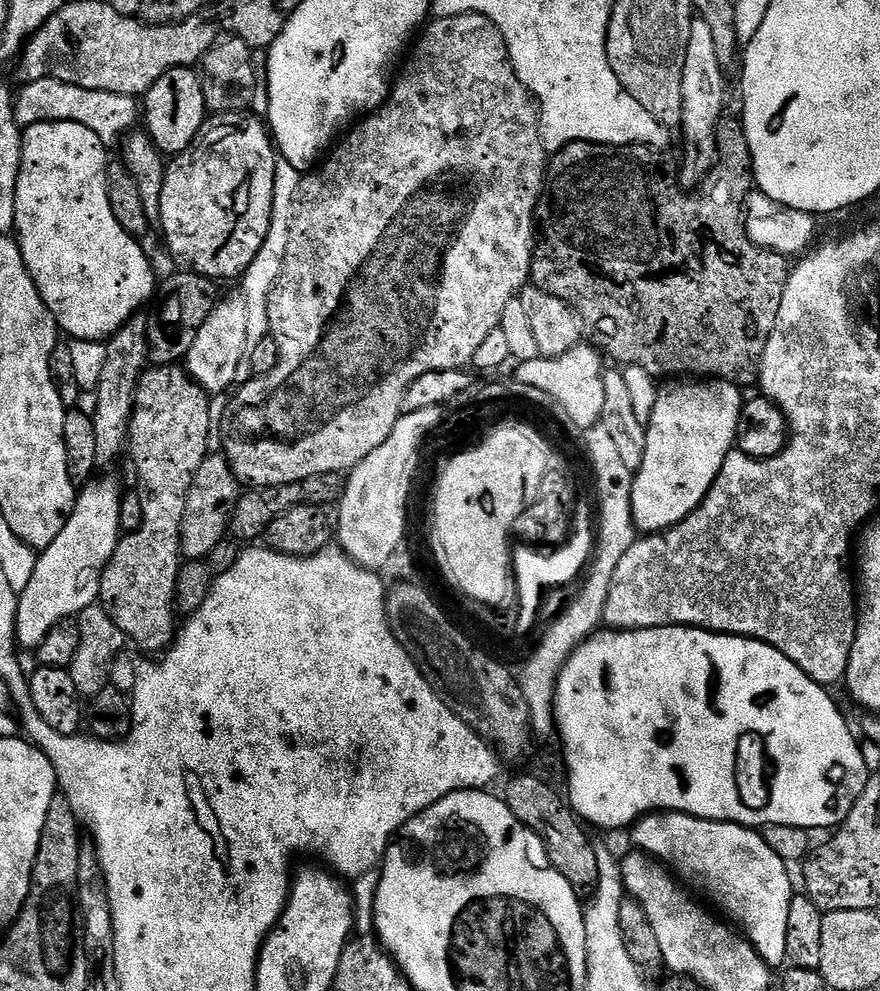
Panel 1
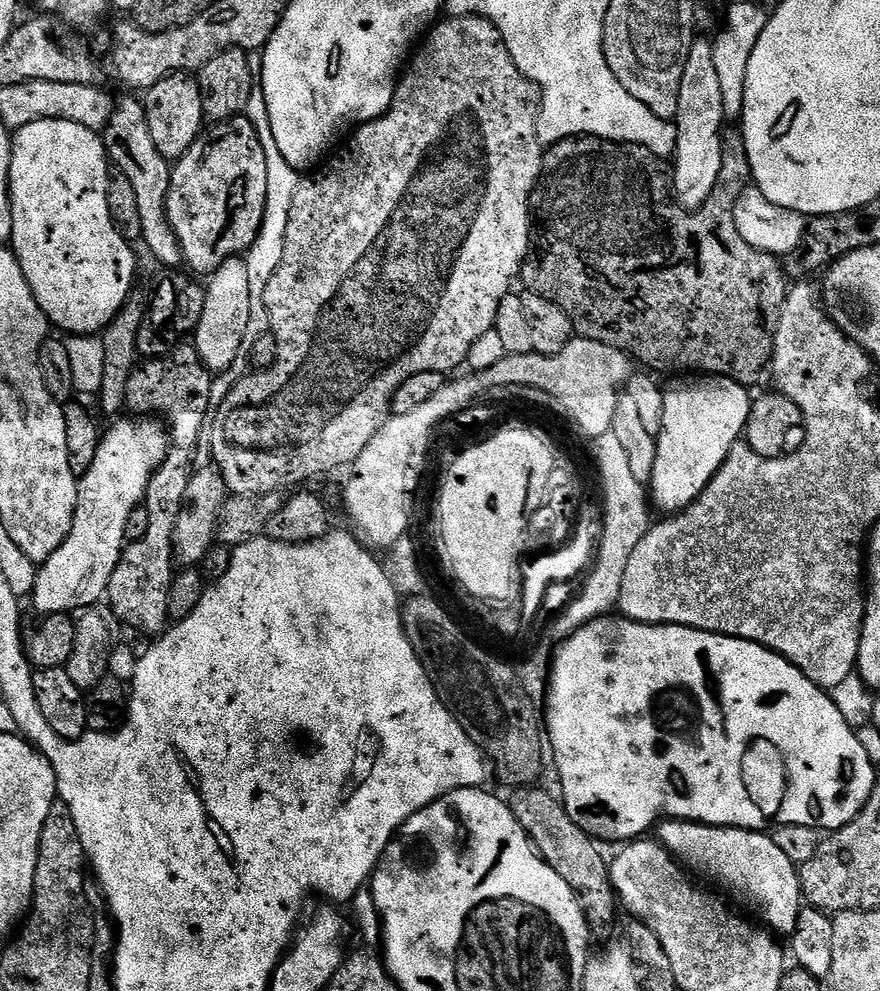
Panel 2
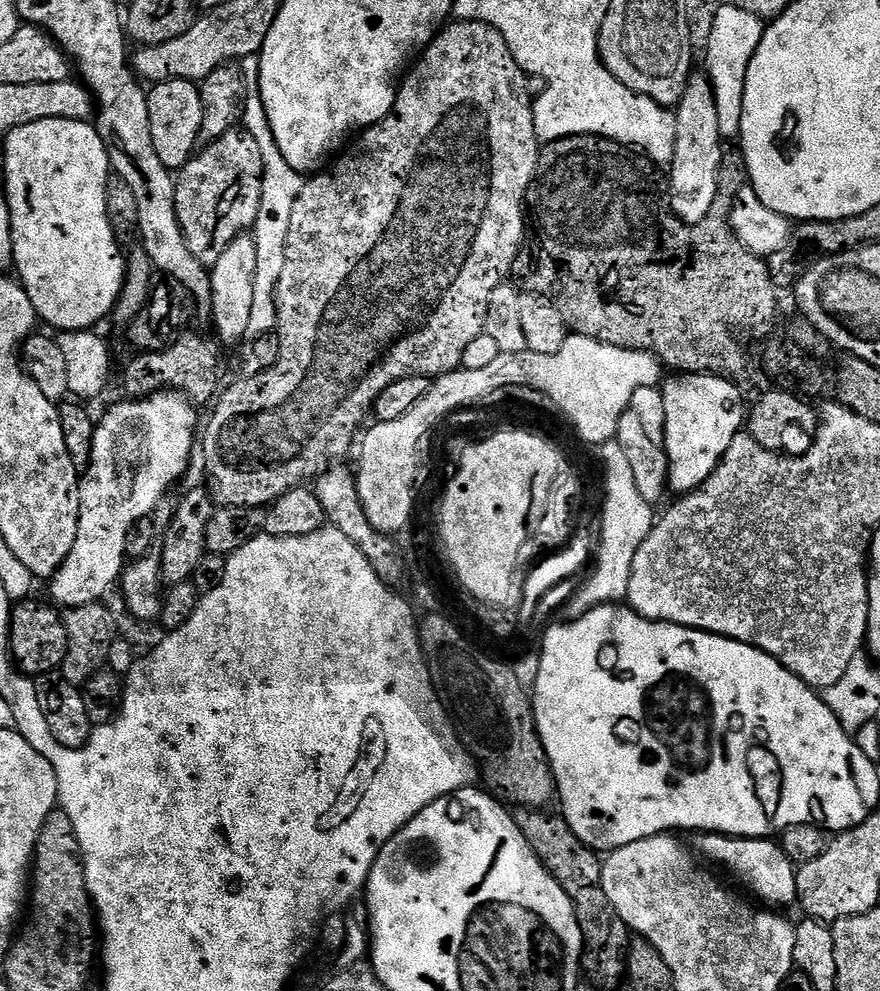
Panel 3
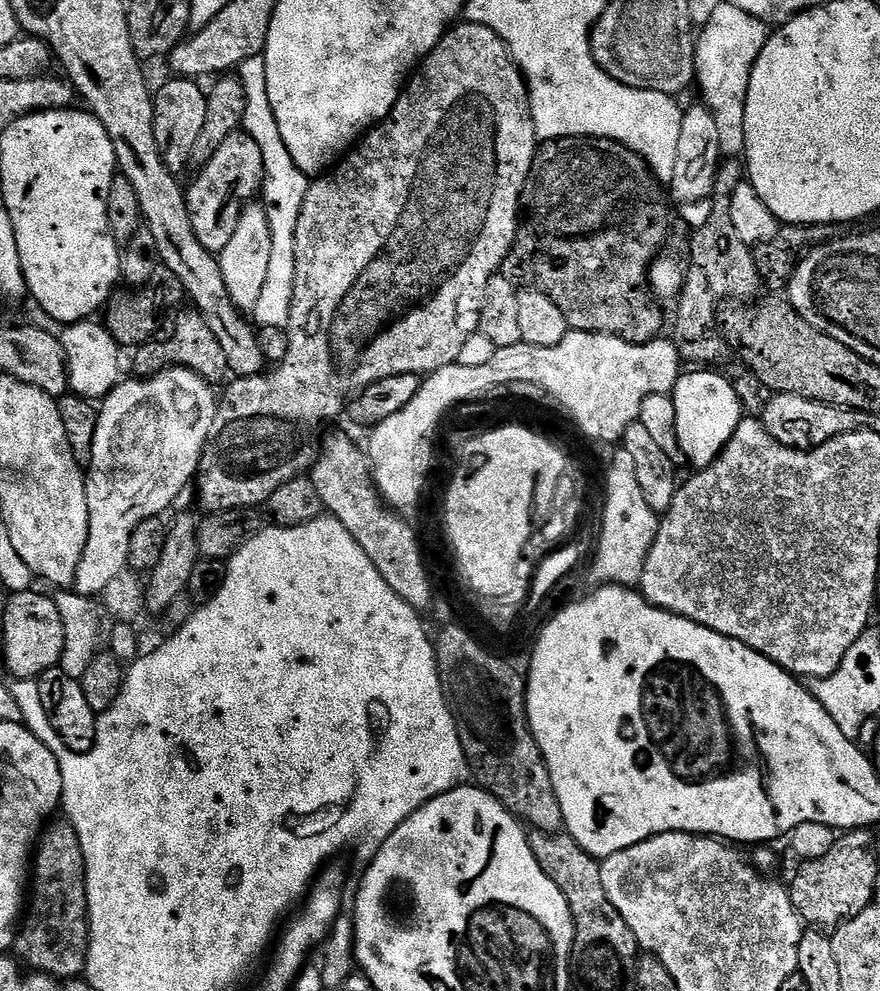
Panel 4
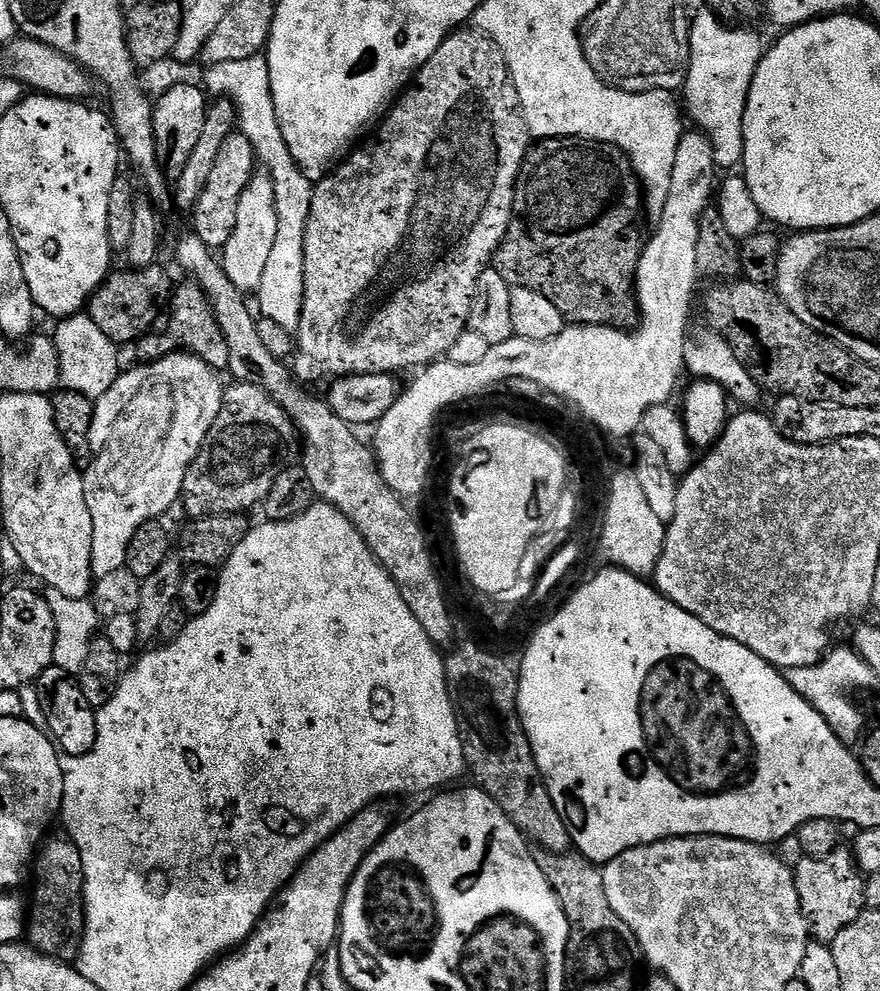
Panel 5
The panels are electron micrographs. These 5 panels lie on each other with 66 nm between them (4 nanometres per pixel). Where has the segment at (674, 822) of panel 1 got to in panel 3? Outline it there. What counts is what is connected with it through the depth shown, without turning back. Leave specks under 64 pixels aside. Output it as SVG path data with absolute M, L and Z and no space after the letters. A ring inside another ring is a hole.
M718 832L701 835L699 839L695 851L705 861L713 860L714 863L729 868L754 895L761 896L765 900L761 900L765 905L780 906L776 904L797 903L796 868L775 839L726 836Z

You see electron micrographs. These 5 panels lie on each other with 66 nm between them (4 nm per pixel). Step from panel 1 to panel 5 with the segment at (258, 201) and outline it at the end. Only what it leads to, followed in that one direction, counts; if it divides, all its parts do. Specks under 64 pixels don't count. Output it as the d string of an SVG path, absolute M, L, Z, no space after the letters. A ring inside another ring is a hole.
M238 130L232 133L230 138L222 146L218 154L218 162L210 173L210 179L206 181L206 190L198 198L190 219L196 227L195 239L201 240L207 248L213 250L223 249L226 242L230 242L230 234L234 234L234 222L238 222L238 198L242 198L242 190L257 175L258 161L256 151L250 142Z

